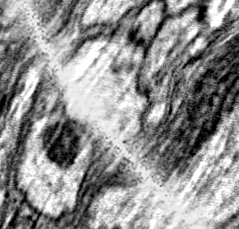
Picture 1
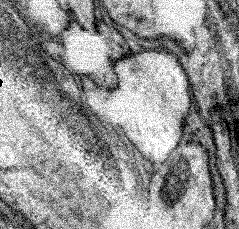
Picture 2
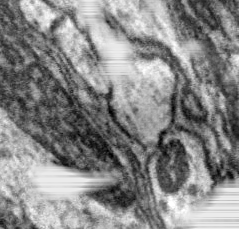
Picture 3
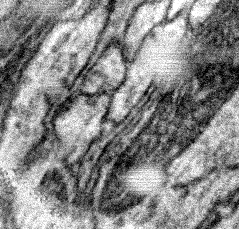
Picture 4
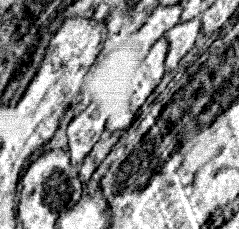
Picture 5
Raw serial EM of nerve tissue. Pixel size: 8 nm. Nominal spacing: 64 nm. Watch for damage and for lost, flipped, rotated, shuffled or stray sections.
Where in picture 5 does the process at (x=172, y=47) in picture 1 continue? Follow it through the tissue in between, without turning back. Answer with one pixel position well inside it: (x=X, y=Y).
(x=146, y=75)

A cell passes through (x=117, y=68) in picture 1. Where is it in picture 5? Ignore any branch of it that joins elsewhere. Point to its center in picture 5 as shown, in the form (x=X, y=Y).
(x=84, y=132)

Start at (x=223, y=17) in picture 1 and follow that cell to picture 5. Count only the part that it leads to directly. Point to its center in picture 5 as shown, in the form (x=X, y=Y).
(x=181, y=38)

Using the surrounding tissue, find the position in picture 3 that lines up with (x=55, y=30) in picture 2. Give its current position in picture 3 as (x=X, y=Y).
(x=42, y=20)

